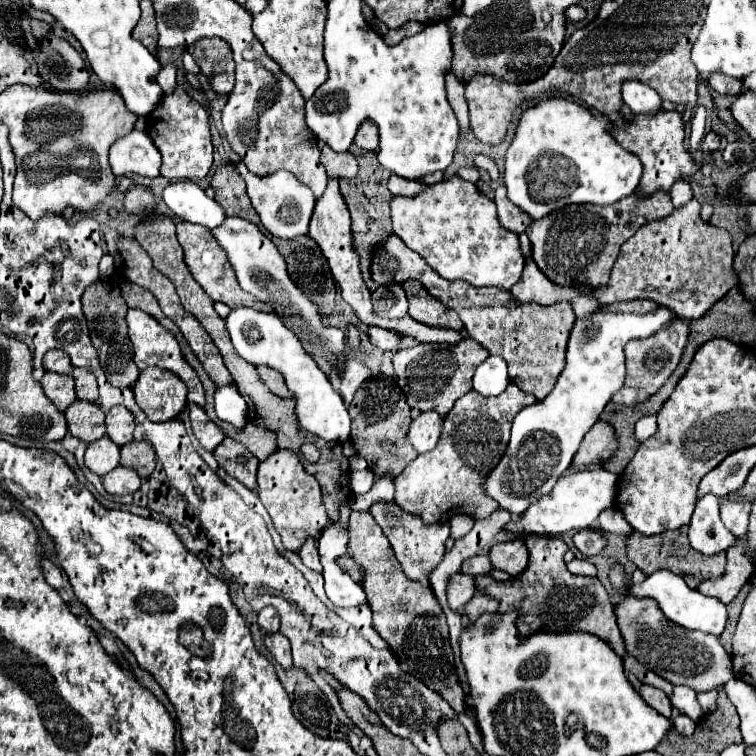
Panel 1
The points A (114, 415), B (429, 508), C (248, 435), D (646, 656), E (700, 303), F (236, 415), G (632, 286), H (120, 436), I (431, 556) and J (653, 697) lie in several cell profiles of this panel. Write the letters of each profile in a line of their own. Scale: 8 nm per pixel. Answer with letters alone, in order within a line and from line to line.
A H
B
C
D
E G
F
I
J

